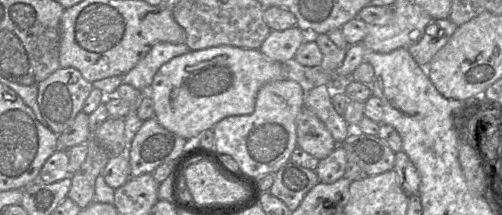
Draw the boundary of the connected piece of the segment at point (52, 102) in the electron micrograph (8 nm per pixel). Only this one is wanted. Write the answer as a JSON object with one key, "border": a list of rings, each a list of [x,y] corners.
{"border":[[[74,67],[59,68],[38,83],[38,105],[49,129],[60,134],[73,123],[93,89],[92,83]]]}

